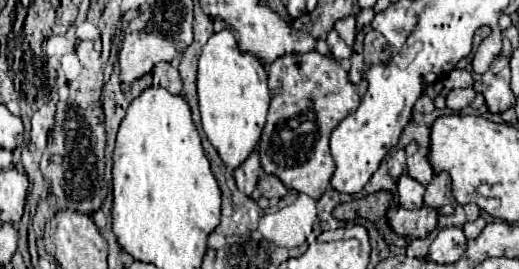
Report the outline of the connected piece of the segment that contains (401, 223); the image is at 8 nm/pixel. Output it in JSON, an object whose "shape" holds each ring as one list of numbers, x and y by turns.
{"shape":[[428,205,414,211,408,211,404,207,394,207,388,211,388,223,402,237,410,239,426,237,438,223,438,209]]}

